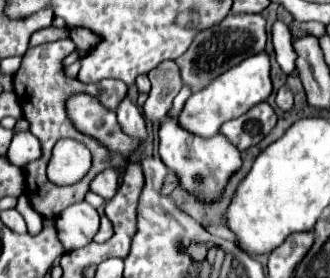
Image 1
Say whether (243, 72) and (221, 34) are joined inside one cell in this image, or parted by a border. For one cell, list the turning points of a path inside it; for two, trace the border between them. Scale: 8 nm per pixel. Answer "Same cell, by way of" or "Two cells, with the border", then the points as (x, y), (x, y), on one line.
Two cells, with the border (191, 94), (205, 89), (214, 79), (222, 76), (222, 73), (229, 71), (233, 66), (244, 61), (244, 59), (257, 55), (267, 49)

